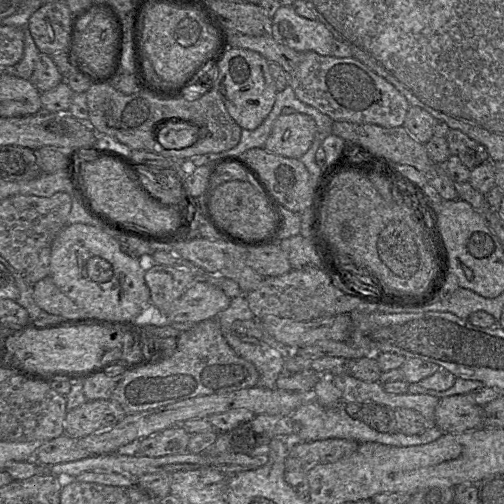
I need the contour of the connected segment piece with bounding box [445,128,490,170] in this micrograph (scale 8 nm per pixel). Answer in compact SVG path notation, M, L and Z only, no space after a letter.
M450 128L445 137L447 138L450 154L458 156L461 162L470 170L490 158L483 145L460 130Z

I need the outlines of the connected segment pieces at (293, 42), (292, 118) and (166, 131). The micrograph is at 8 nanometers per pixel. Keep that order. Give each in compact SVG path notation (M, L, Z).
M281 6L271 20L272 37L297 52L332 55L333 34L319 20L298 15L292 6Z
M307 114L280 115L272 126L264 149L287 158L300 159L312 145L317 125Z
M171 119L156 130L156 139L165 149L183 149L198 140L198 126L187 121Z

